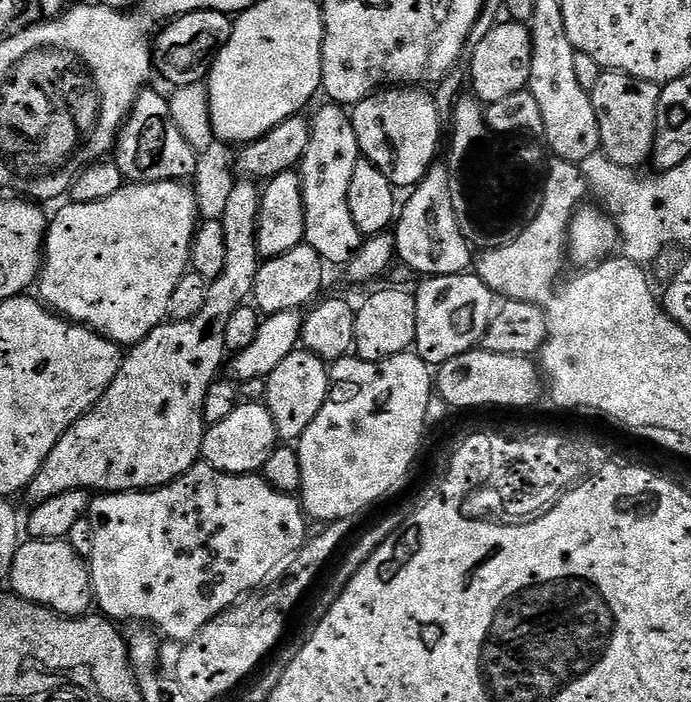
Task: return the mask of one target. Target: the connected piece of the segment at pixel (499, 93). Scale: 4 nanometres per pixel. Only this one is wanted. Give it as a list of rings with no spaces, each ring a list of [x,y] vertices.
[[[507,22],[492,28],[471,49],[472,52],[472,88],[471,91],[484,106],[502,102],[510,94],[525,91],[530,82],[532,65],[532,30],[524,22]]]

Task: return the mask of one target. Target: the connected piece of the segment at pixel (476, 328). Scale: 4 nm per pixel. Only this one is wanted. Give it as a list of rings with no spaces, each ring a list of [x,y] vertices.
[[[476,274],[430,276],[419,282],[420,289],[414,292],[418,310],[416,355],[429,366],[439,366],[450,362],[450,358],[458,358],[458,354],[473,351],[483,341],[494,311],[494,294],[486,282]]]

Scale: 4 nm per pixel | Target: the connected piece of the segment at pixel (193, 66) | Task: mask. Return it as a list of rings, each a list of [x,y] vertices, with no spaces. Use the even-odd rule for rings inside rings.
[[[198,10],[169,21],[153,39],[155,71],[175,89],[201,83],[210,70],[209,64],[221,44],[229,40],[233,21],[227,13]]]

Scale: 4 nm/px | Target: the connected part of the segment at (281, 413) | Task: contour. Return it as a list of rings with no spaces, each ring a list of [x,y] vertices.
[[[297,350],[290,353],[286,358],[282,358],[278,370],[274,370],[266,377],[267,384],[268,389],[265,390],[262,400],[268,405],[270,414],[274,418],[277,437],[284,442],[299,441],[300,436],[306,430],[306,426],[310,426],[310,422],[314,422],[314,418],[318,418],[318,410],[322,410],[322,406],[328,401],[330,391],[329,365],[322,358],[315,356],[313,352]]]

